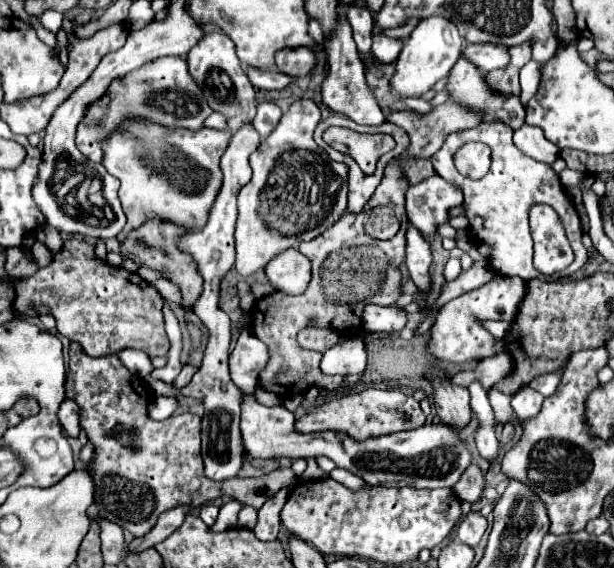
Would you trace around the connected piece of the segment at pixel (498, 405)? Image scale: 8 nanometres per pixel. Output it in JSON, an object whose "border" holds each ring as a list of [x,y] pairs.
{"border":[[[491,391],[489,393],[489,403],[491,403],[497,423],[502,424],[502,422],[517,420],[513,409],[511,409],[511,395]]]}

